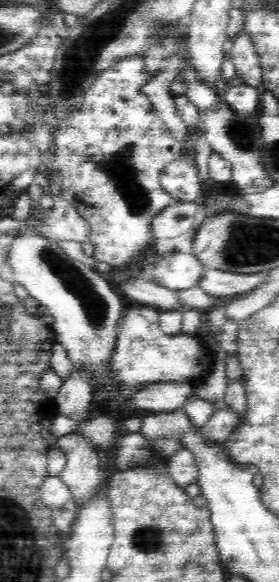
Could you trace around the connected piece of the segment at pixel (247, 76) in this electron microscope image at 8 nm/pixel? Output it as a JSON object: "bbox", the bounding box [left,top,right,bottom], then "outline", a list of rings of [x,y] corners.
{"bbox":[227,30,262,88],"outline":[[[241,30],[227,47],[227,57],[233,62],[236,75],[241,79],[241,85],[259,88],[262,82],[262,69],[259,55],[250,37]]]}

